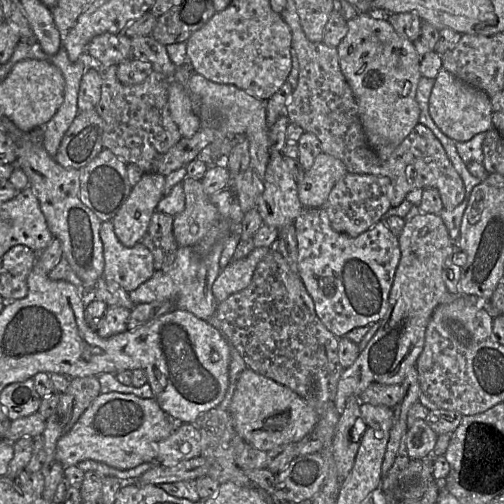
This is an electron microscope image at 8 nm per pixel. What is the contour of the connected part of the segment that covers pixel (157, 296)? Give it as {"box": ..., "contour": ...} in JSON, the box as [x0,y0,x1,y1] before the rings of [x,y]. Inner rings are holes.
{"box":[129,239,226,320],"contour":[[[226,239],[217,242],[209,252],[202,253],[192,246],[179,247],[176,258],[166,269],[155,271],[150,279],[129,292],[135,305],[154,301],[173,300],[175,309],[186,310],[202,320],[208,320],[219,304],[212,292],[212,285],[220,274],[219,259]]]}

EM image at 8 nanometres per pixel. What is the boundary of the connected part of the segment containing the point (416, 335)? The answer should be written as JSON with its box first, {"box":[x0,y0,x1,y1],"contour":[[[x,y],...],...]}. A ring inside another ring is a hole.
{"box":[335,213,458,409],"contour":[[[420,213],[405,221],[402,232],[397,237],[401,258],[395,272],[389,294],[389,307],[379,322],[379,328],[366,347],[360,351],[355,362],[345,368],[337,384],[335,404],[342,409],[350,397],[359,397],[371,384],[401,384],[409,370],[416,366],[425,343],[425,332],[435,308],[454,301],[458,295],[451,293],[443,280],[443,266],[451,254],[452,240],[440,215]]]}

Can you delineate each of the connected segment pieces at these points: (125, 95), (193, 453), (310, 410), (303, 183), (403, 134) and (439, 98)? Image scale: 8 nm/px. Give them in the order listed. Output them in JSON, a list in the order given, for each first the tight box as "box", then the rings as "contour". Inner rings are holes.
[{"box":[96,65,181,173],"contour":[[[97,65],[101,79],[101,97],[96,110],[104,123],[103,149],[110,151],[126,164],[135,164],[144,173],[155,171],[155,161],[181,138],[169,106],[168,79],[152,72],[142,83],[124,85],[116,76],[116,66]]]},{"box":[155,423,201,465],"contour":[[[177,423],[169,437],[156,445],[155,462],[163,465],[198,457],[201,454],[201,435],[192,423]]]},{"box":[229,368,319,452],"contour":[[[246,368],[239,375],[229,413],[238,435],[254,448],[266,452],[279,445],[300,441],[314,429],[319,419],[316,410],[297,393],[250,368]]]},{"box":[297,153,348,208],"contour":[[[322,153],[311,168],[304,172],[303,179],[297,182],[298,198],[304,208],[321,208],[334,186],[348,173],[345,164],[338,158]]]},{"box":[336,13,422,161],"contour":[[[360,13],[347,21],[347,28],[346,36],[336,48],[340,68],[355,97],[367,143],[380,160],[385,161],[419,123],[420,108],[416,93],[422,75],[418,54],[413,42],[397,34],[383,14]]]},{"box":[429,68,493,142],"contour":[[[442,68],[434,79],[429,97],[430,115],[440,131],[455,142],[466,142],[493,127],[489,96],[482,90],[466,84]]]}]

